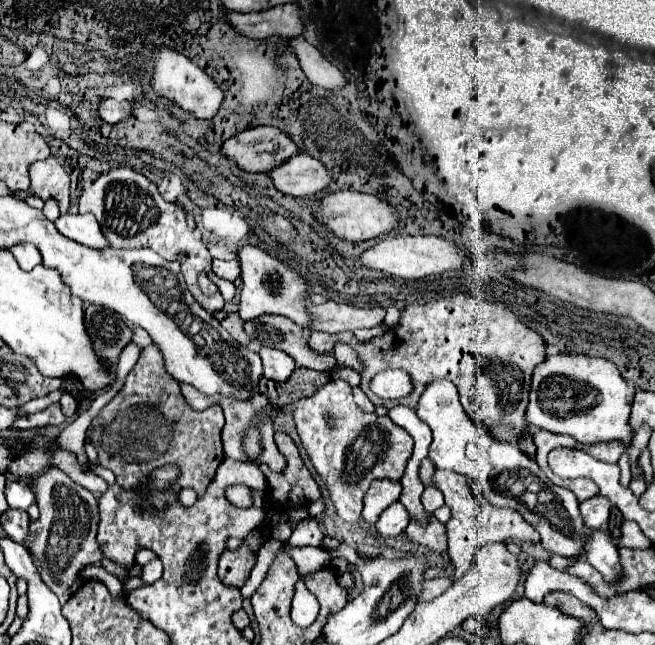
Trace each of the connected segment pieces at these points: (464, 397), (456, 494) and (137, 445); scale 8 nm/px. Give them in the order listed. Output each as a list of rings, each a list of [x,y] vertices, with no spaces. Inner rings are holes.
[[[454,294],[424,306],[404,308],[398,326],[388,328],[382,336],[372,338],[370,342],[358,342],[352,332],[312,332],[308,336],[308,348],[316,354],[332,354],[338,342],[350,344],[356,350],[364,366],[360,372],[360,388],[374,406],[392,408],[404,404],[416,410],[424,388],[434,380],[446,378],[458,388],[460,404],[466,414],[480,428],[488,428],[494,440],[516,444],[520,436],[530,432],[530,424],[526,422],[528,392],[534,368],[546,360],[546,344],[538,332],[524,326],[502,304],[478,300],[466,294]],[[386,368],[400,368],[408,372],[412,376],[414,392],[400,400],[380,400],[368,384],[374,374]]]
[[[436,470],[434,472],[434,486],[444,494],[446,506],[452,510],[452,516],[446,524],[446,538],[448,538],[448,558],[450,564],[454,566],[450,580],[458,580],[466,568],[470,566],[470,562],[474,560],[476,550],[482,544],[488,542],[506,542],[506,540],[520,540],[520,542],[540,542],[540,534],[536,532],[536,528],[532,524],[528,524],[522,514],[518,514],[512,508],[498,508],[486,502],[486,508],[480,508],[474,494],[472,494],[472,486],[468,482],[466,476],[460,476],[456,472],[450,470]]]
[[[150,344],[142,350],[122,390],[92,420],[86,438],[98,450],[100,464],[116,474],[116,484],[122,490],[140,492],[140,486],[150,484],[150,474],[154,468],[174,464],[180,472],[176,482],[170,488],[152,488],[144,496],[152,510],[162,512],[174,502],[174,496],[182,488],[194,488],[198,496],[204,496],[216,468],[224,460],[220,440],[222,426],[224,414],[220,406],[210,406],[200,412],[188,406],[178,382],[164,372],[160,350]]]

